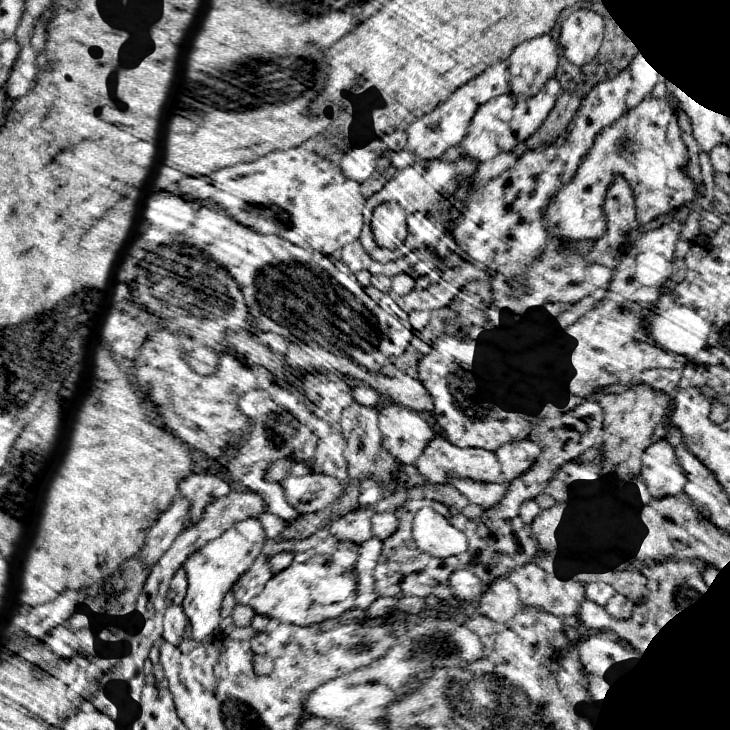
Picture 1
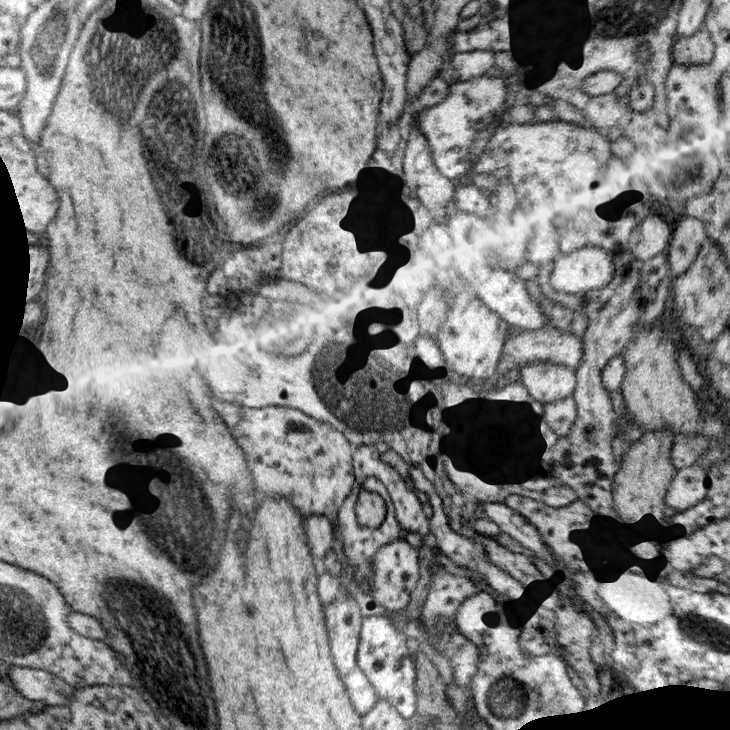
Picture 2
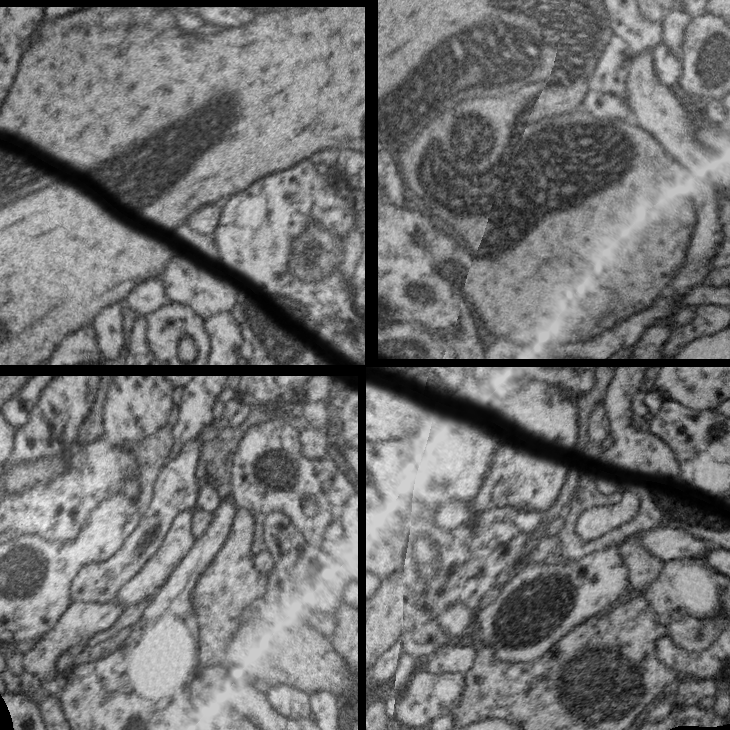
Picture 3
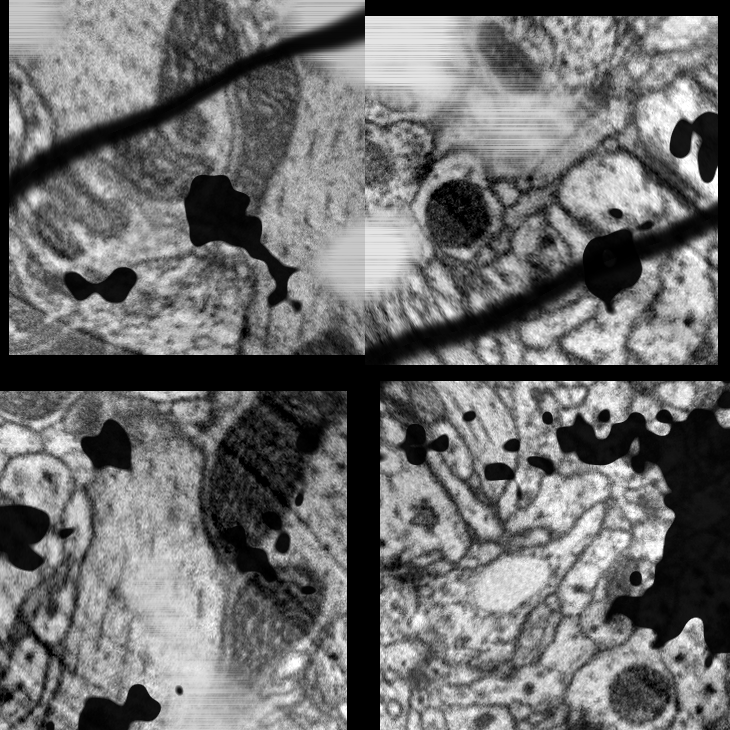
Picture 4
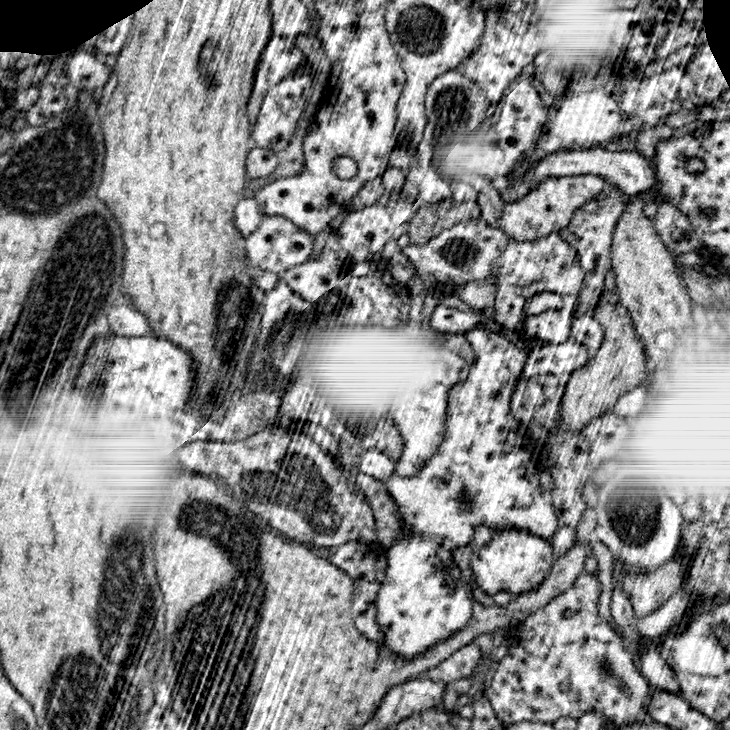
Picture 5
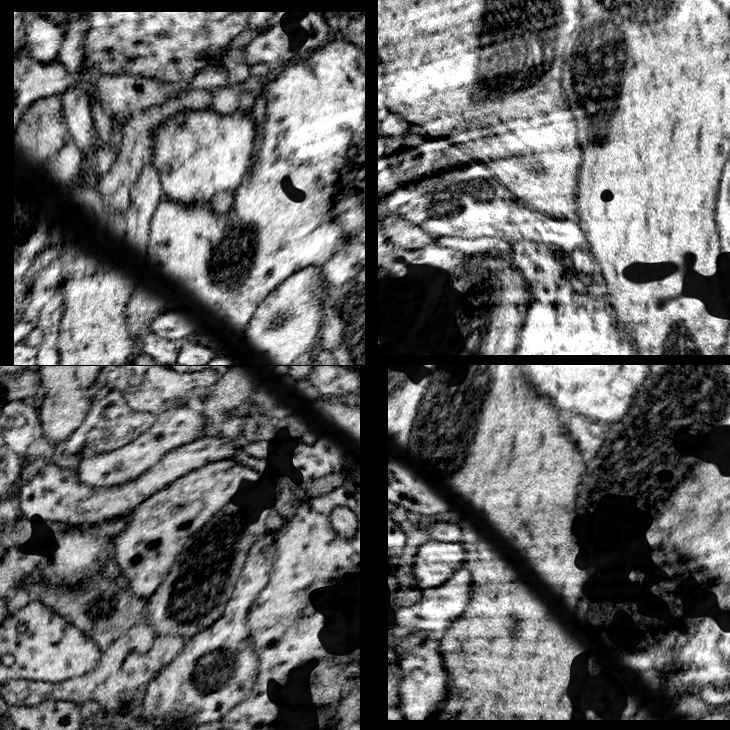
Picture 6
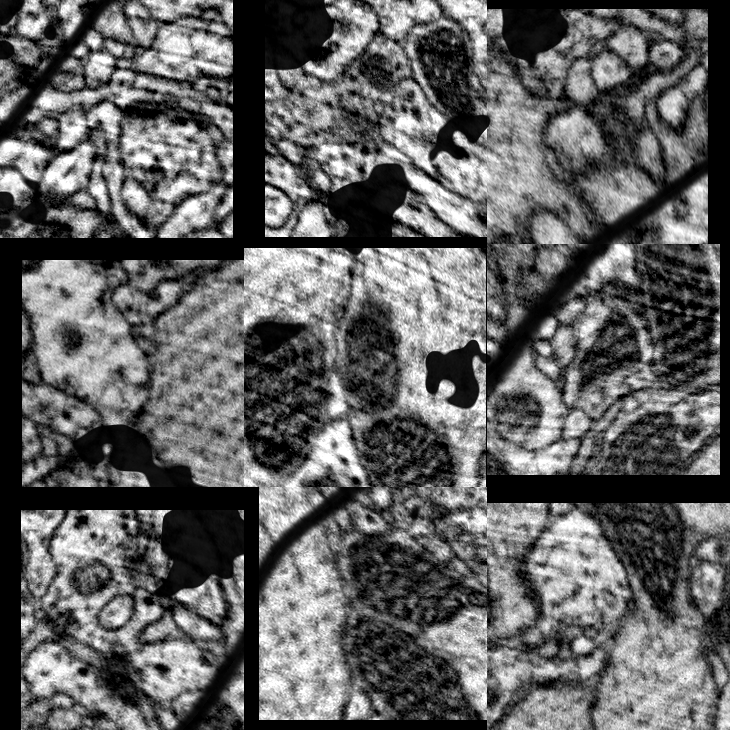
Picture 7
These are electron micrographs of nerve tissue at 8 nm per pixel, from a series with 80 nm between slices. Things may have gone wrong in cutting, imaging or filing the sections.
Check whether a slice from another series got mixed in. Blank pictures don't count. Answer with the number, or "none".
none

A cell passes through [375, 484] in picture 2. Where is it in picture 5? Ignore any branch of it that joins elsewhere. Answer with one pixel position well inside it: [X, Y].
[277, 244]

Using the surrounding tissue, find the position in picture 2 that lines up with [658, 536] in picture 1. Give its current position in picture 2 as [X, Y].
[715, 440]

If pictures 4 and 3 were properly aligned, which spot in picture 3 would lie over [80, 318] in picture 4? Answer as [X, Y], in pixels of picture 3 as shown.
[311, 308]

